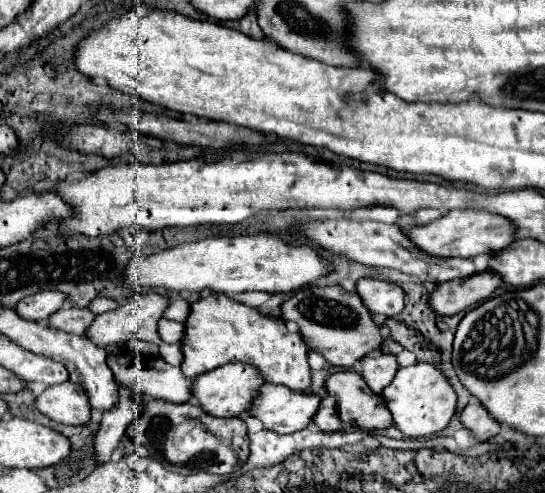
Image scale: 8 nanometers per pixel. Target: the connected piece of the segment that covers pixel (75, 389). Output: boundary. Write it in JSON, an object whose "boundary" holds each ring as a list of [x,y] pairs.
{"boundary":[[[74,382],[48,386],[38,396],[36,408],[48,418],[72,426],[90,422],[92,414],[92,406],[88,406],[88,396]]]}

